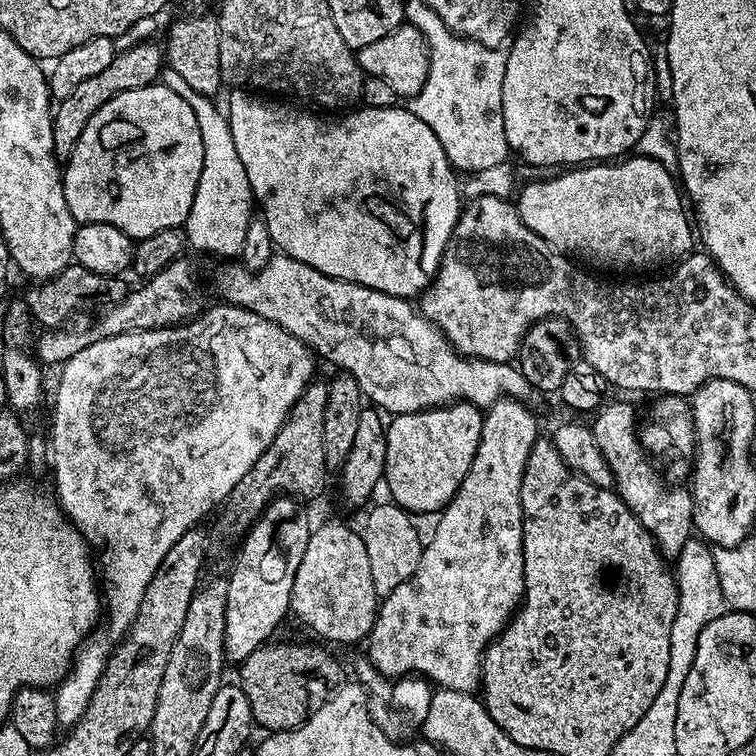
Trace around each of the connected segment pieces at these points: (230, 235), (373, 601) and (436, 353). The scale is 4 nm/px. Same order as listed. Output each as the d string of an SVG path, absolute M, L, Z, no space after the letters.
M165 67L162 72L162 83L174 94L178 94L194 110L194 118L198 118L198 130L202 130L202 174L198 178L198 190L194 194L194 202L190 206L190 214L186 218L183 230L188 236L188 248L197 248L200 252L213 252L220 258L236 258L241 255L243 242L247 234L247 226L254 219L254 197L250 178L246 178L246 169L242 166L242 158L238 158L238 149L234 147L234 134L230 134L228 117L223 111L216 109L216 100L210 96L203 96L190 86L175 70Z
M332 520L313 531L310 542L306 546L306 554L302 554L302 562L298 562L298 570L294 574L294 590L292 591L293 617L297 616L312 632L317 632L324 642L333 640L336 644L356 644L367 641L372 631L378 611L378 597L374 590L374 577L370 575L370 557L366 554L364 537L348 524L339 524Z
M273 254L266 266L257 272L244 268L240 262L221 264L224 265L217 270L212 284L223 303L249 308L253 317L269 320L291 339L293 336L301 340L304 343L301 345L307 346L313 353L321 357L329 356L340 367L338 369L356 380L365 401L392 416L424 412L427 408L439 408L457 402L487 410L495 400L511 398L528 402L534 396L530 382L526 382L515 363L474 360L471 356L460 355L439 328L414 310L413 305L411 308L408 305L411 303L403 296L391 296L373 288L364 288L361 284L352 284L348 280L335 280L314 270L314 266L306 266L306 262L298 262L298 258L283 254Z

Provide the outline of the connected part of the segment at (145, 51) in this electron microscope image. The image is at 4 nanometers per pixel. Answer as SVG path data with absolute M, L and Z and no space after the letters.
M136 44L133 48L117 51L114 62L106 66L98 74L86 78L86 82L70 93L70 98L59 101L55 105L52 114L52 137L54 138L54 150L58 158L67 158L74 154L74 146L78 146L78 138L82 138L82 130L86 130L86 122L96 113L110 98L117 96L122 90L138 90L138 86L157 83L164 66L164 52L156 44Z

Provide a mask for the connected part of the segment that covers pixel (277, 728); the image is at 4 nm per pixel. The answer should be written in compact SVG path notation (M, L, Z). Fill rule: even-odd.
M269 642L262 645L250 658L246 658L243 664L239 665L238 683L246 694L246 702L250 702L250 714L257 725L265 729L265 733L289 732L292 728L304 723L308 718L310 703L308 704L308 687L312 680L321 680L324 684L336 686L341 683L340 664L327 652L325 645L320 642L316 644L276 644Z

